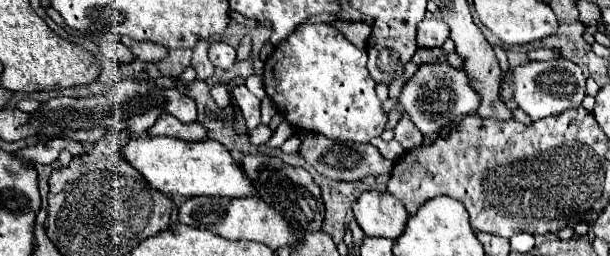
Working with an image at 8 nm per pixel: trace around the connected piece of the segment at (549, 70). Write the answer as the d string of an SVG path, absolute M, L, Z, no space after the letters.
M552 59L552 61L530 61L526 65L516 67L506 77L506 85L512 91L514 101L520 109L524 109L534 121L554 115L558 111L574 109L586 97L586 77L574 61L568 59Z

